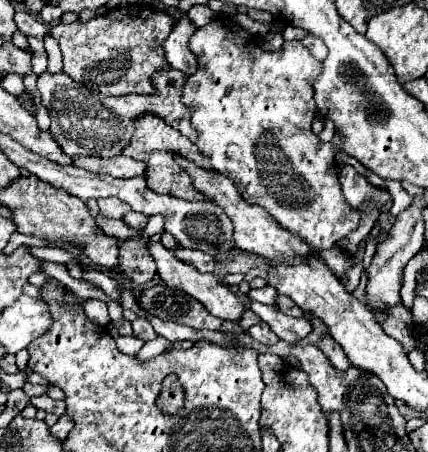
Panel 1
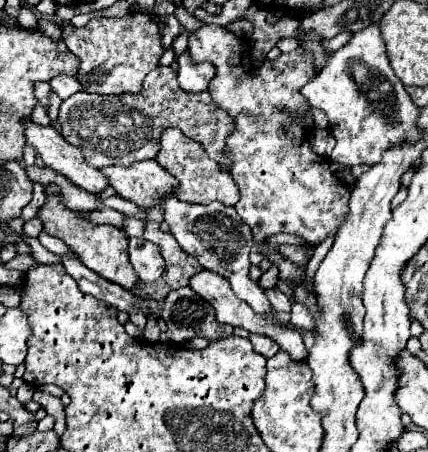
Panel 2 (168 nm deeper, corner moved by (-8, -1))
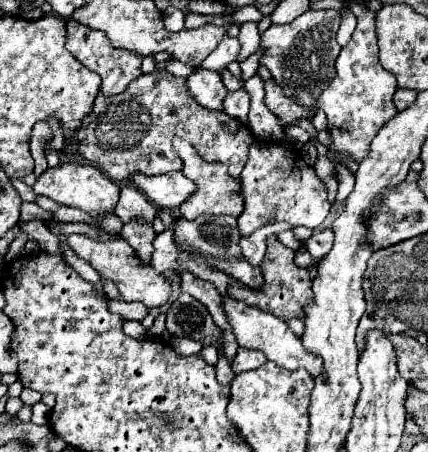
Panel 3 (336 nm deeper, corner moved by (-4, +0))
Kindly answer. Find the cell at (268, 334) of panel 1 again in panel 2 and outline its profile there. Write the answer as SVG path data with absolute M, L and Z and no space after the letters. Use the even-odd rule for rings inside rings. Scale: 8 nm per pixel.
M250 335L248 339L252 341L254 351L260 353L262 357L266 357L266 359L270 359L272 355L278 353L278 345L276 345L272 339L268 339L268 337L262 337L262 335Z

